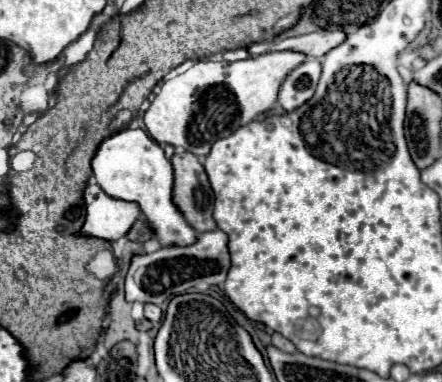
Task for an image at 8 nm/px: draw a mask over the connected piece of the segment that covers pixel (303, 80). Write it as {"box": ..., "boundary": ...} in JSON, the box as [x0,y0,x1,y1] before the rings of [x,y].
{"box":[279,59,321,111],"boundary":[[[307,59],[303,65],[293,69],[283,81],[279,91],[279,103],[285,111],[295,111],[307,103],[317,87],[321,75],[321,63],[317,59]]]}

